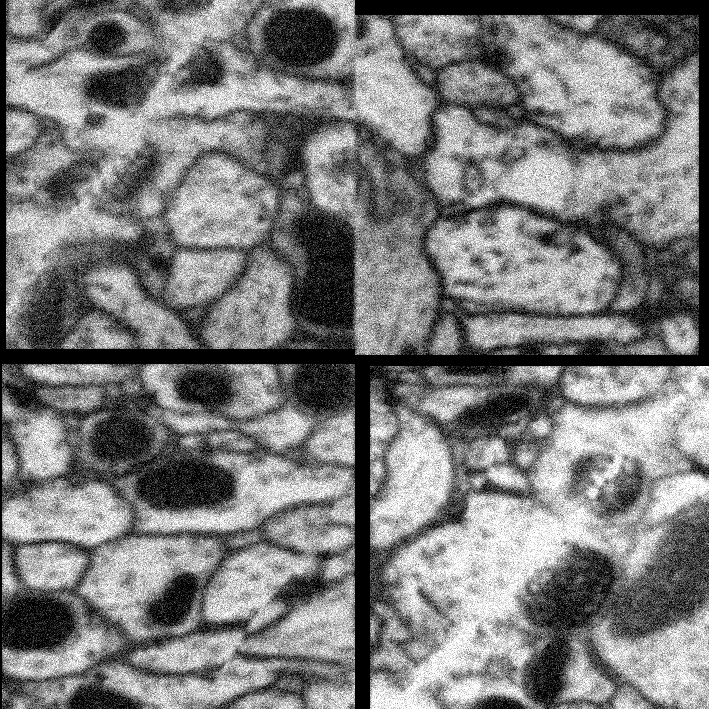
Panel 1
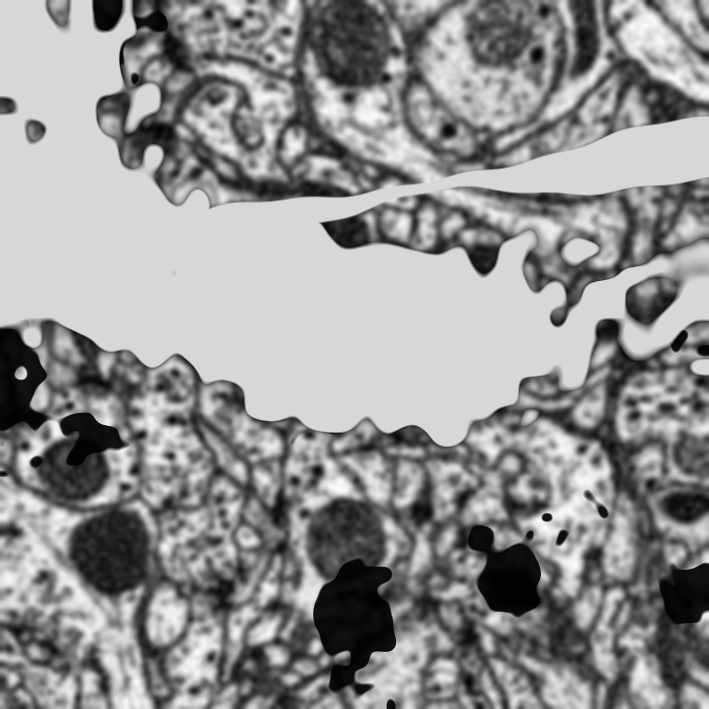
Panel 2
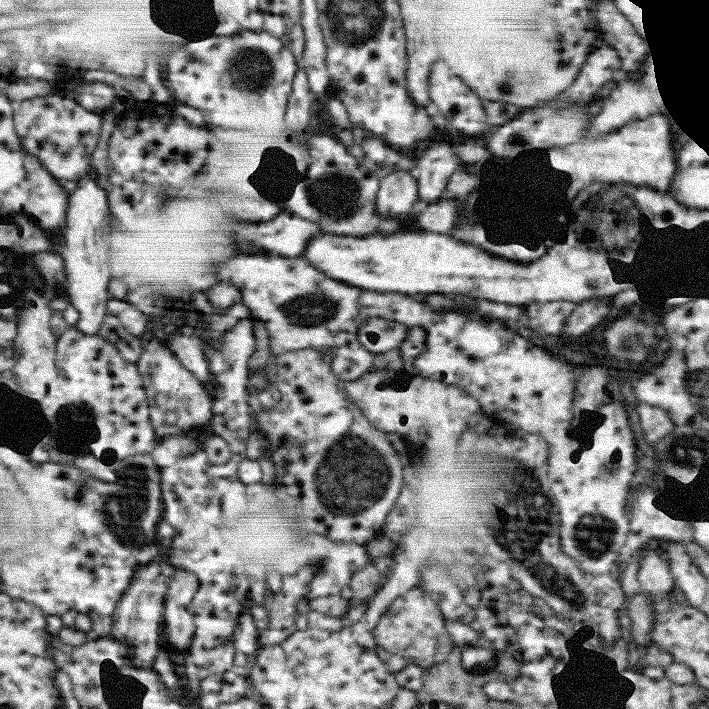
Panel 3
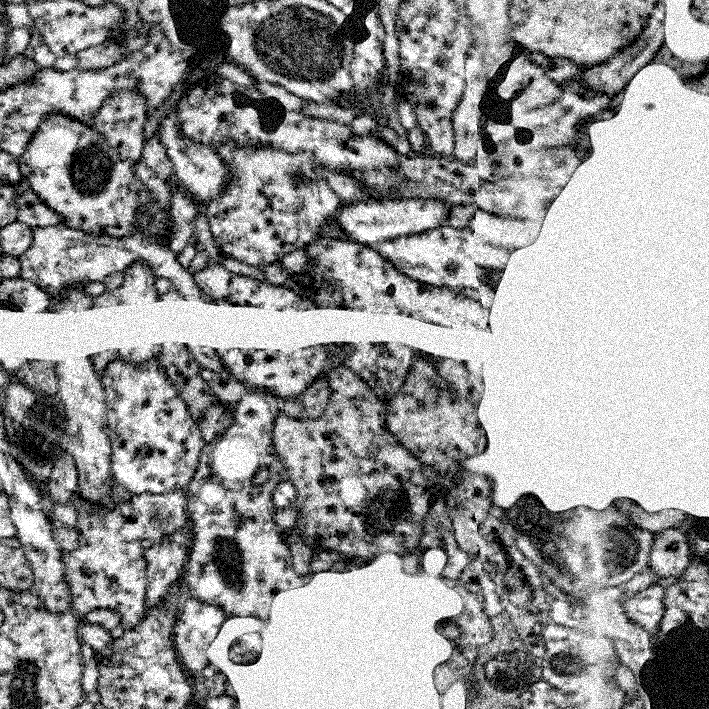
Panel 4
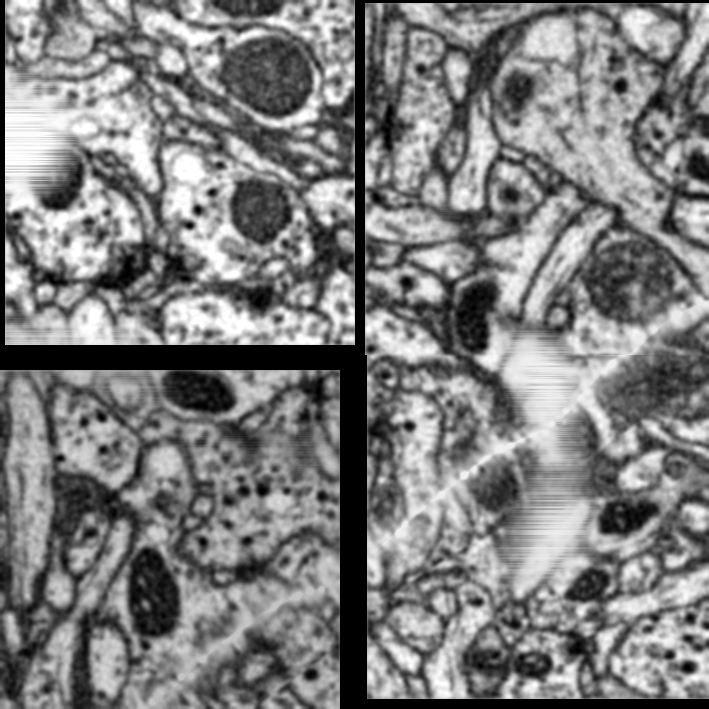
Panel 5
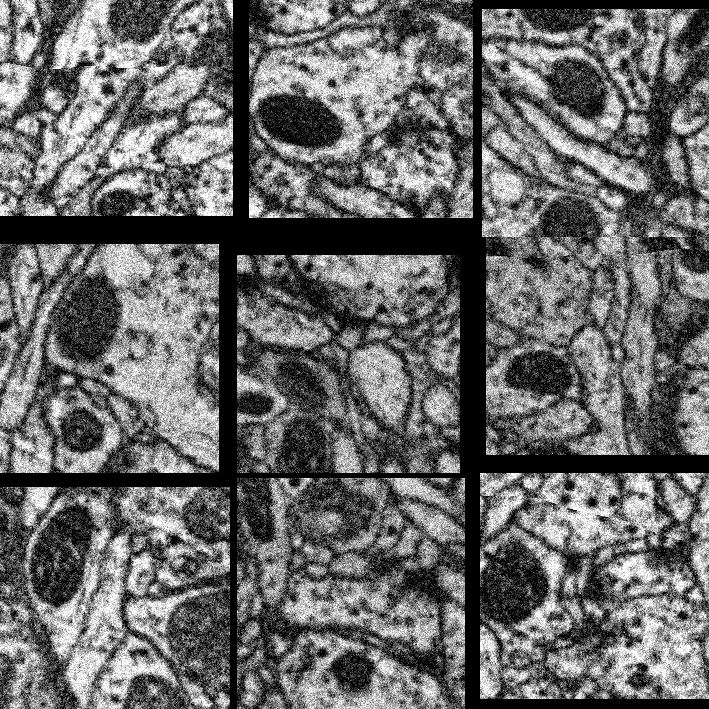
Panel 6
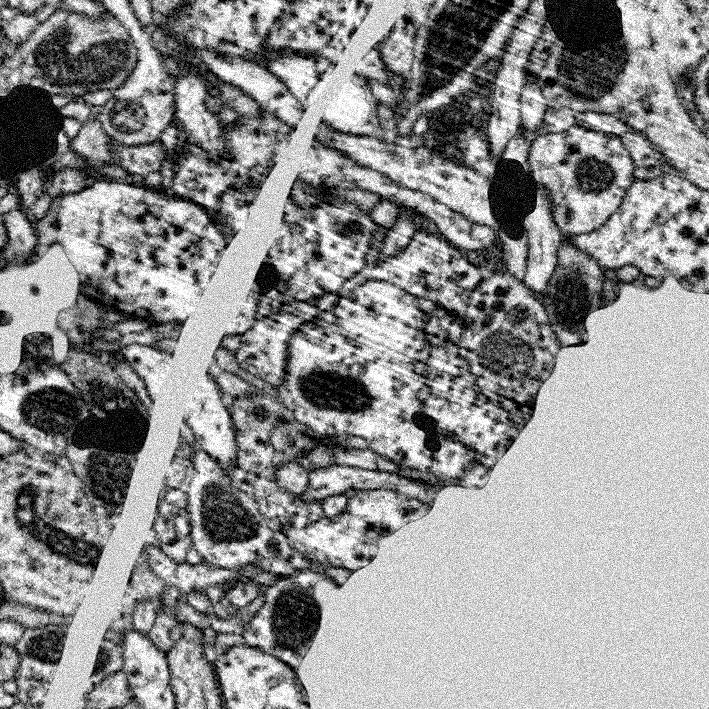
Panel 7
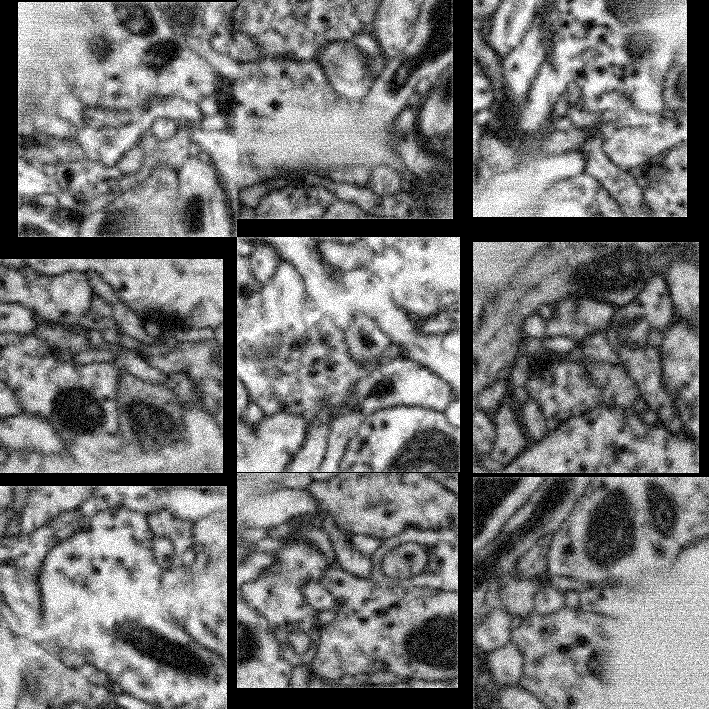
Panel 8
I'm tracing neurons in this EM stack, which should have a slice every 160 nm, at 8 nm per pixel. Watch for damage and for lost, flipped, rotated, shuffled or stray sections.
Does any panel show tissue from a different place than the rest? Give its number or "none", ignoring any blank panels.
1

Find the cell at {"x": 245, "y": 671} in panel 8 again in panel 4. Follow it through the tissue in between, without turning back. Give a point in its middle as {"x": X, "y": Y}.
{"x": 199, "y": 626}

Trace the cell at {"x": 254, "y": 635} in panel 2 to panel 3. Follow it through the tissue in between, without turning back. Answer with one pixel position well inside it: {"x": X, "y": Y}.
{"x": 339, "y": 562}

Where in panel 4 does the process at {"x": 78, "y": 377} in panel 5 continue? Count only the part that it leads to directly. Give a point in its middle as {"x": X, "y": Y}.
{"x": 138, "y": 292}

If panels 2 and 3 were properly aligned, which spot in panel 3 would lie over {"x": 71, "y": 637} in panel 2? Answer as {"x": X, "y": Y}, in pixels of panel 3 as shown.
{"x": 99, "y": 610}

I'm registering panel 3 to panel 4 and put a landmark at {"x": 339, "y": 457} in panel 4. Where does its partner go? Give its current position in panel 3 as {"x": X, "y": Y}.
{"x": 300, "y": 432}

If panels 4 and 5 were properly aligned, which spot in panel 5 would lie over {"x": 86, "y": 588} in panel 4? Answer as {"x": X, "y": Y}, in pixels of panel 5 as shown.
{"x": 6, "y": 577}

